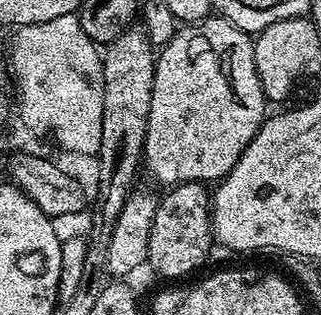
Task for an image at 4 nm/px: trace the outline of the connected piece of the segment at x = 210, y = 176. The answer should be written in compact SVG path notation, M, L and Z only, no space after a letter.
M211 16L179 28L172 40L157 51L156 59L151 111L142 152L144 167L162 188L173 188L182 182L217 183L240 160L268 114L268 99L256 72L254 38L227 18Z

